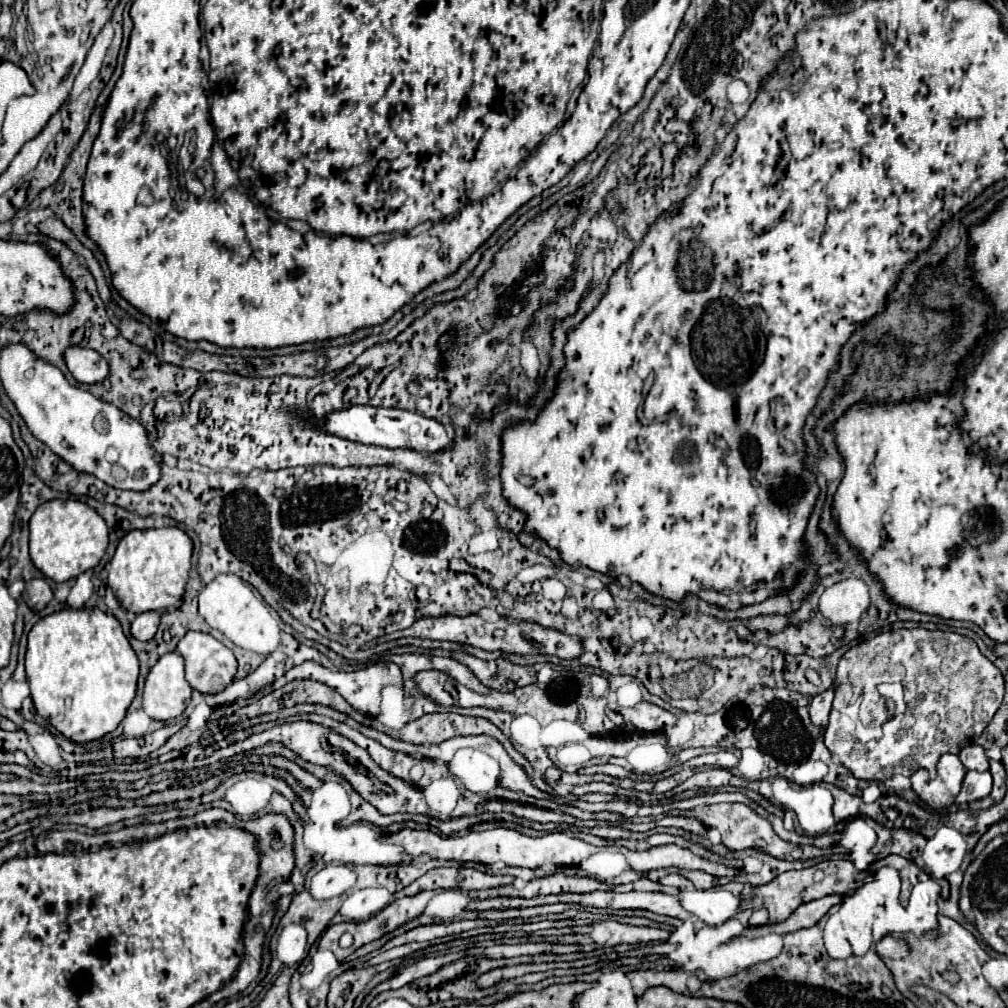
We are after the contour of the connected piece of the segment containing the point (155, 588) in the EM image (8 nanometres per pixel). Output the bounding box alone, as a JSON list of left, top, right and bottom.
[108,526,192,614]

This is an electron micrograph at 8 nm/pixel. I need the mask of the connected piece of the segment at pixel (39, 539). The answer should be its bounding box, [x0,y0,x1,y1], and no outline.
[30,500,108,582]

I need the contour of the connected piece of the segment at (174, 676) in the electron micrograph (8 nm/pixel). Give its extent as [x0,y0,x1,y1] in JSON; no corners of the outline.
[144,652,192,720]

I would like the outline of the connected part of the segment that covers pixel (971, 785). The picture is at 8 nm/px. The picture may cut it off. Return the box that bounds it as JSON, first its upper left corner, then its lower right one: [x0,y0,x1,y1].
[954,770,992,805]

